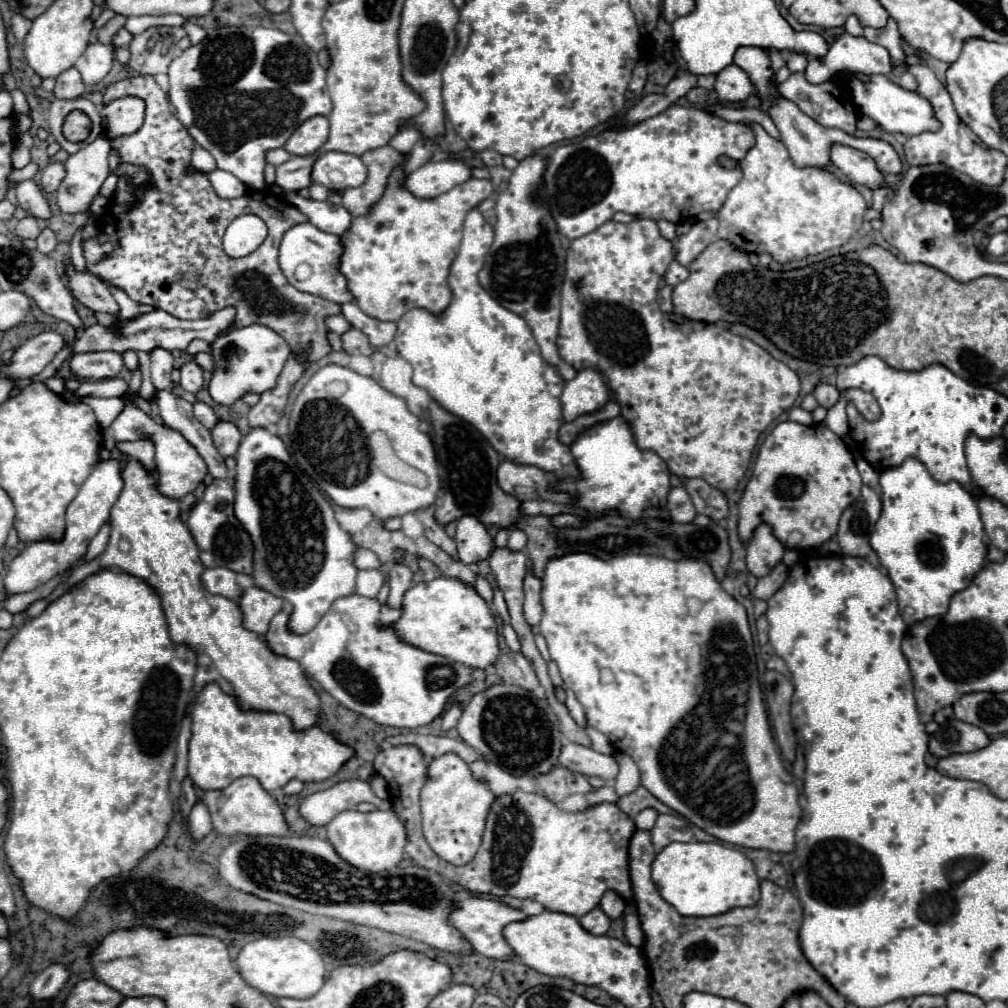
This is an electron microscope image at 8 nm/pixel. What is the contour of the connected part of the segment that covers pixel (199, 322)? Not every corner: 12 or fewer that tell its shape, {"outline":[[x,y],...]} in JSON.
{"outline":[[225,307],[205,319],[183,321],[155,309],[119,331],[91,325],[77,353],[127,349],[151,353],[211,343],[235,313]]}

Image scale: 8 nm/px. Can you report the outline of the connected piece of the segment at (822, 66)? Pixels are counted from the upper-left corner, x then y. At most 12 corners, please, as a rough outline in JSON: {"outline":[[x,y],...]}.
{"outline":[[843,33],[827,55],[809,59],[805,77],[889,75],[885,47]]}

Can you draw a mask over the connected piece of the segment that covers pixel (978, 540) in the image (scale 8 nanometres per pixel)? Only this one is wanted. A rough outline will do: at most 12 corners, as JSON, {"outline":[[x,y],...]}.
{"outline":[[913,457],[881,473],[869,543],[903,621],[985,565],[977,501]]}

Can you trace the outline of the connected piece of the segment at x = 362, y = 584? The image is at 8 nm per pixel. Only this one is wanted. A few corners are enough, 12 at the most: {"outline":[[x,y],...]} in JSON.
{"outline":[[359,571],[357,595],[375,599],[385,583],[381,571]]}

